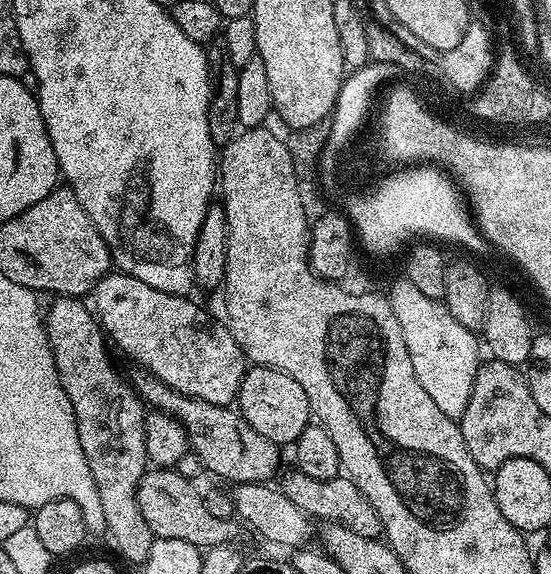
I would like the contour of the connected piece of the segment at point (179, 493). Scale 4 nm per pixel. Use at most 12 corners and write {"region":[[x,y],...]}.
{"region":[[150,469],[138,504],[155,539],[199,549],[237,540],[175,469]]}

